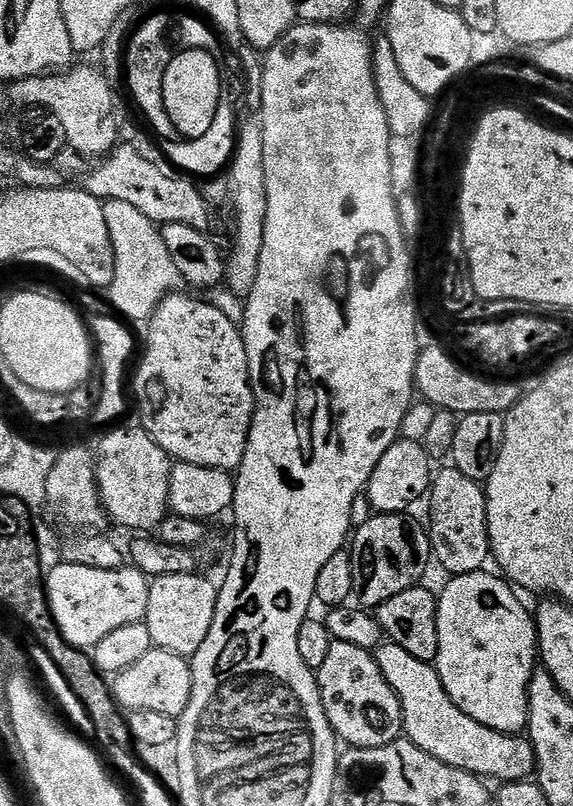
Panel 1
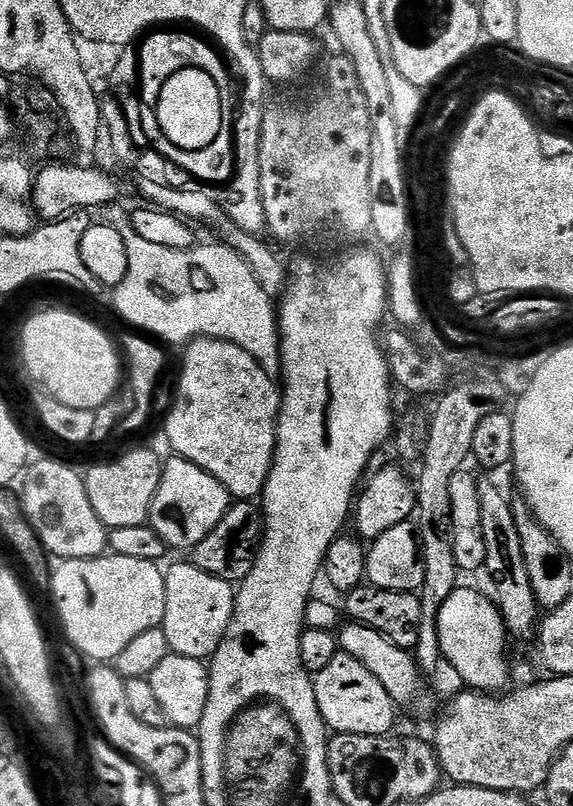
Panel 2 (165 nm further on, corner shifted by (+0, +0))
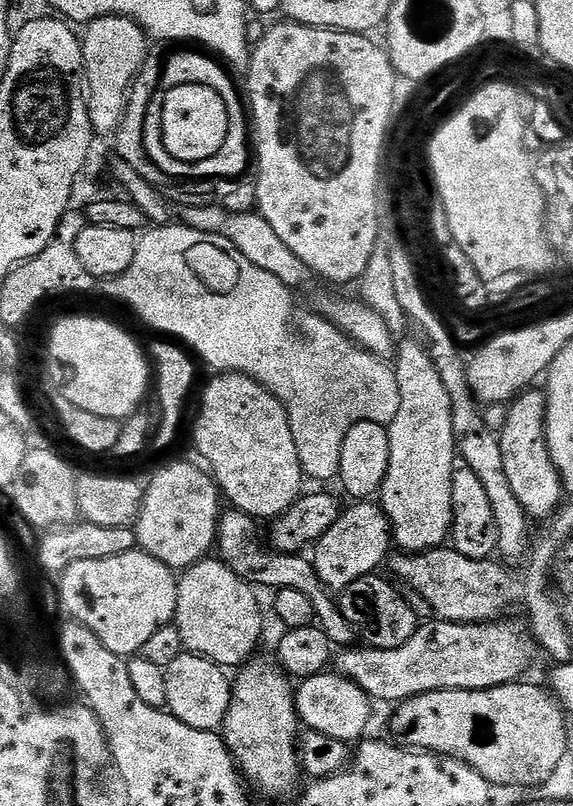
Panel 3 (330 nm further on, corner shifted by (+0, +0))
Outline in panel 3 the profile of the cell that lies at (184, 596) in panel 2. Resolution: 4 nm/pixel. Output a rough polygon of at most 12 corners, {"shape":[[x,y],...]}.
{"shape":[[219,558],[178,576],[185,653],[225,670],[264,636],[253,585]]}

